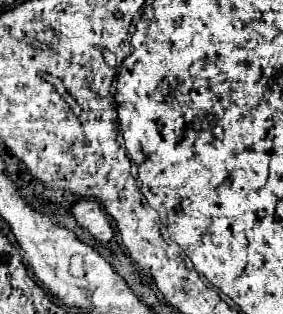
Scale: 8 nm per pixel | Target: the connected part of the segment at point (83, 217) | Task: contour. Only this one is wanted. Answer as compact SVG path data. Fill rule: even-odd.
M80 200L70 208L70 214L74 220L88 230L96 240L100 242L110 242L114 236L114 230L110 226L110 220L106 218L104 210L96 200Z

